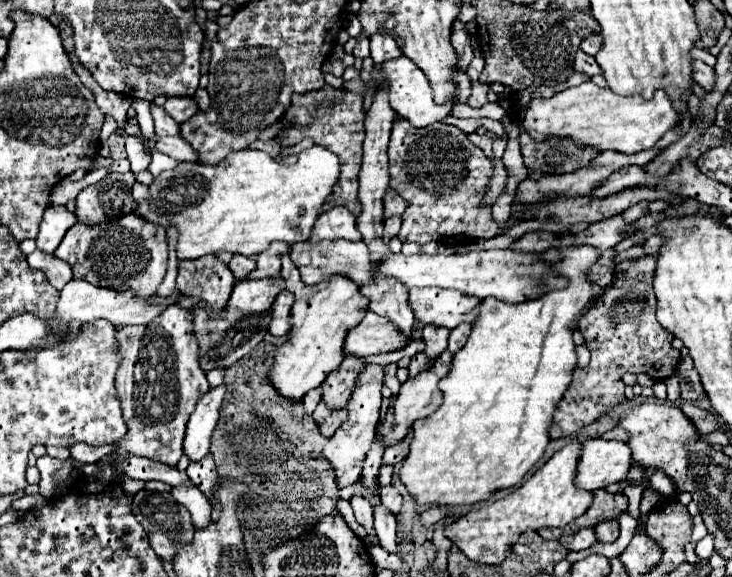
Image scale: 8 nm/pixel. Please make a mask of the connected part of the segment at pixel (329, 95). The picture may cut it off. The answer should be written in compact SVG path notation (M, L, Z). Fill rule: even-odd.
M325 85L323 89L313 91L313 93L295 95L291 107L281 117L281 121L287 125L287 129L281 135L277 135L283 149L289 145L295 145L297 141L301 141L305 137L311 137L315 141L315 145L325 145L341 161L341 177L337 181L337 187L333 187L333 193L329 195L327 203L323 205L323 211L329 211L333 205L343 205L353 215L361 213L361 205L359 205L359 197L357 197L357 187L359 187L357 177L359 177L361 155L363 155L361 143L365 139L363 117L365 117L365 111L363 111L363 99L361 97L349 95L345 89L335 91L329 85ZM349 111L353 111L353 113L349 113ZM291 121L293 121L293 127L291 127Z

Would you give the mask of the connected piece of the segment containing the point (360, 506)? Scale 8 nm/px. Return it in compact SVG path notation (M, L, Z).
M353 495L353 499L351 499L349 503L351 503L351 507L353 507L353 513L355 513L359 525L363 525L363 527L367 529L367 535L363 537L363 541L365 541L365 545L369 547L369 545L371 545L371 543L369 543L369 535L371 535L371 531L373 531L373 507L371 507L361 495Z

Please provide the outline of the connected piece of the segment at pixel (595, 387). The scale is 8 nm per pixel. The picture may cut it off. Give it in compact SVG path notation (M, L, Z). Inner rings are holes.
M641 257L633 261L621 261L615 267L617 283L607 287L595 301L595 305L579 319L579 331L585 337L585 345L591 351L591 363L585 369L573 371L573 381L565 391L553 415L553 425L549 429L551 439L571 435L583 425L599 419L607 407L625 401L623 395L623 373L647 373L655 381L665 381L671 377L679 365L679 351L671 347L675 339L655 317L655 293L653 293L653 273L657 267L657 257Z

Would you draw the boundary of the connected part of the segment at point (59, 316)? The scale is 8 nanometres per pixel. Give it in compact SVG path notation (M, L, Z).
M73 279L61 291L57 311L55 311L55 319L63 325L69 325L71 321L79 321L81 325L85 325L85 323L93 323L97 319L107 319L115 327L125 327L125 325L139 325L139 323L147 325L159 315L159 311L161 311L161 305L151 307L145 301L135 299L133 293L119 293L115 289L103 289L103 287L95 287L91 283Z

